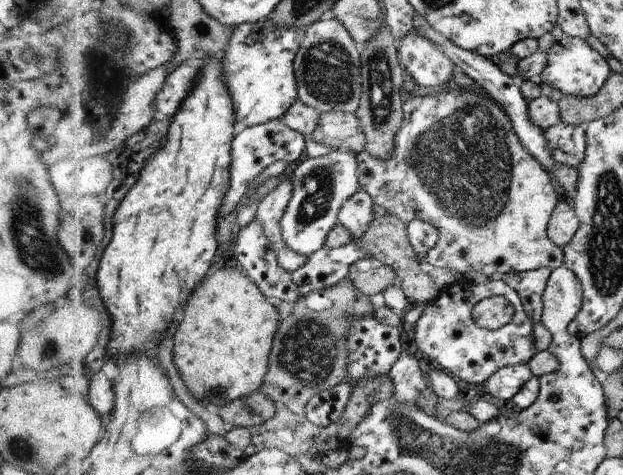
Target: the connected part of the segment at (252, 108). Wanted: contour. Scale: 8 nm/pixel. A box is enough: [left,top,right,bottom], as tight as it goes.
[223,17,306,134]

